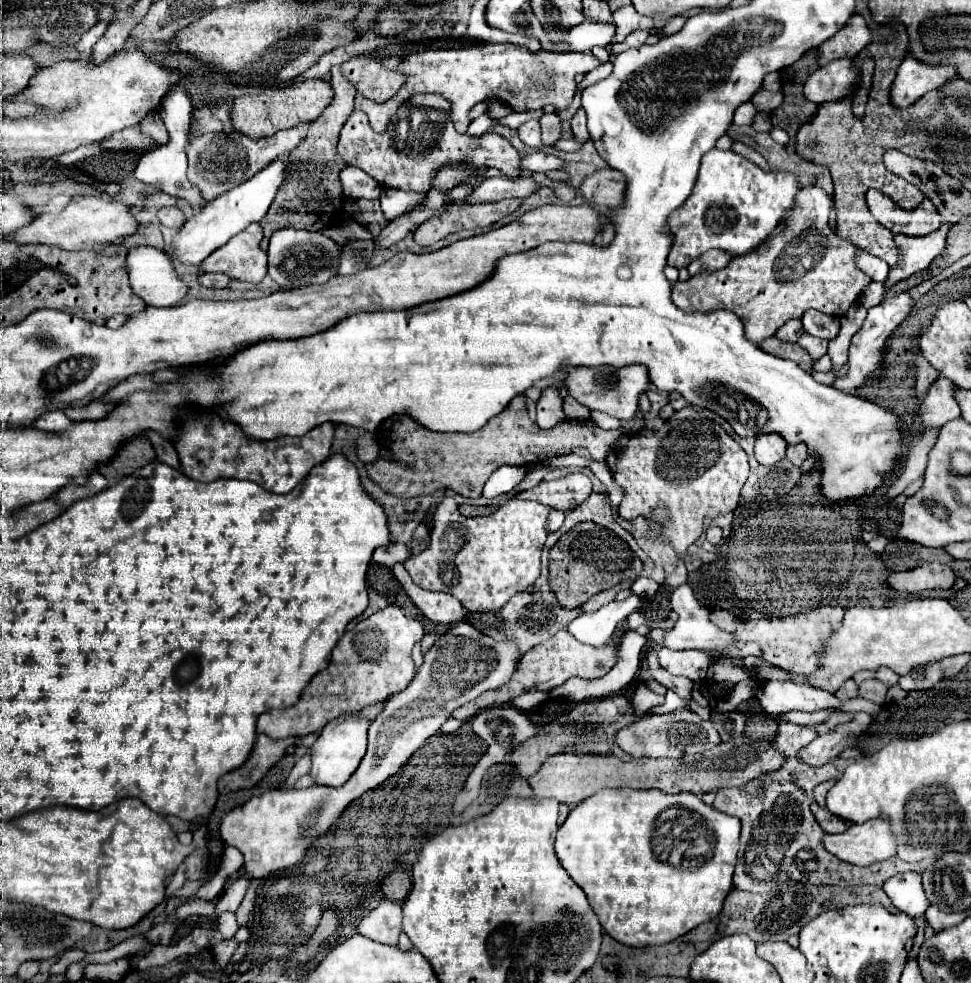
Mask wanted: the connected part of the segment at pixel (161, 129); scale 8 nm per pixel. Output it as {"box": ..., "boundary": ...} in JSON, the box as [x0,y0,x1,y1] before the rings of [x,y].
{"box":[141,114,169,146],"boundary":[[[149,114],[149,116],[145,116],[145,118],[141,120],[141,128],[143,128],[143,132],[149,134],[149,136],[153,134],[155,140],[157,140],[161,146],[169,144],[169,134],[167,134],[167,128],[165,128],[163,120],[159,118],[159,114]]]}

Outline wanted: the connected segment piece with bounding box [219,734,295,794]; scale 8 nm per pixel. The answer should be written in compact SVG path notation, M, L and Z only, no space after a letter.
M265 734L257 736L255 748L247 758L247 762L241 768L231 770L219 778L219 792L229 794L229 792L253 788L287 754L289 746L295 746L295 738L273 740Z

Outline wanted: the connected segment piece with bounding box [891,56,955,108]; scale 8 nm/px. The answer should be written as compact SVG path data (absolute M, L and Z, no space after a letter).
M907 56L897 68L897 76L891 84L893 106L907 108L915 104L929 90L941 88L955 76L953 66L927 66L917 62L913 56Z

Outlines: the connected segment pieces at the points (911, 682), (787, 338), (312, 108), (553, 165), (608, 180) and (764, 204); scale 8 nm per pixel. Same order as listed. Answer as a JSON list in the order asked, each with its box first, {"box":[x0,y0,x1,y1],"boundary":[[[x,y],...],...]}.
[{"box":[899,664,943,690],"boundary":[[[931,664],[927,668],[917,668],[907,676],[901,676],[899,686],[903,690],[929,690],[943,678],[939,664]]]},{"box":[775,320,805,342],"boundary":[[[789,320],[789,322],[785,322],[785,324],[777,330],[775,336],[777,336],[779,340],[783,340],[783,342],[797,342],[803,332],[805,332],[805,330],[803,330],[801,320]]]},{"box":[231,79,333,138],"boundary":[[[307,79],[299,83],[290,83],[276,88],[268,87],[257,94],[241,96],[233,102],[231,120],[233,128],[249,138],[273,136],[279,130],[287,130],[299,124],[309,124],[321,116],[321,112],[331,104],[333,88],[329,82],[319,79]]]},{"box":[521,152,563,172],"boundary":[[[533,152],[533,154],[523,156],[521,166],[523,166],[523,170],[531,170],[531,172],[549,172],[549,170],[563,168],[563,160],[553,156],[553,154]]]},{"box":[581,168,625,208],"boundary":[[[603,168],[581,184],[581,194],[587,202],[603,208],[621,206],[625,196],[625,176],[613,168]]]},{"box":[669,148,801,268],"boundary":[[[719,148],[709,150],[703,160],[701,160],[701,170],[699,170],[699,180],[693,186],[693,192],[685,200],[673,216],[669,216],[669,226],[671,232],[675,234],[675,246],[669,252],[669,264],[675,268],[685,268],[689,266],[691,260],[699,258],[703,252],[711,248],[721,248],[727,252],[733,252],[737,256],[747,254],[749,250],[755,250],[769,234],[771,230],[779,224],[781,216],[785,210],[793,204],[795,194],[801,190],[799,178],[789,172],[763,172],[757,164],[749,162],[747,158],[735,154],[735,152],[725,152]]]}]

